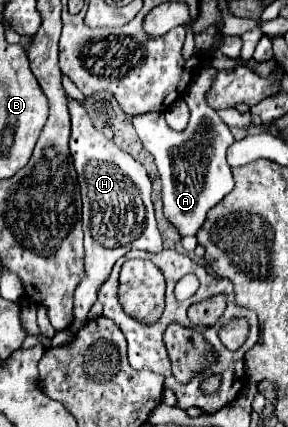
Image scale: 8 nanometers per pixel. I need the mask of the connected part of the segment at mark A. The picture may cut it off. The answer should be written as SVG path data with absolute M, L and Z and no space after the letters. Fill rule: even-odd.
M196 96L196 100L198 102L192 102L188 128L182 132L174 132L166 124L162 112L126 115L126 120L136 126L144 148L150 150L156 160L162 180L162 210L166 220L180 236L196 236L206 220L206 212L214 208L234 188L232 168L226 160L226 152L236 140L218 112L204 104L204 96ZM190 150L196 150L196 160L188 156Z

